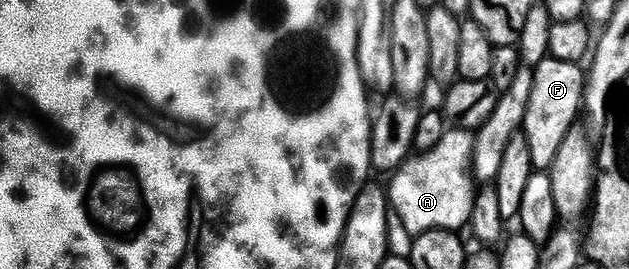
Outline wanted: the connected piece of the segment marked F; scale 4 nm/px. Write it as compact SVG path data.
M545 58L534 68L533 93L529 97L529 109L525 113L522 135L529 141L531 166L543 173L554 165L558 150L566 135L576 126L579 109L584 106L585 71L580 64Z

